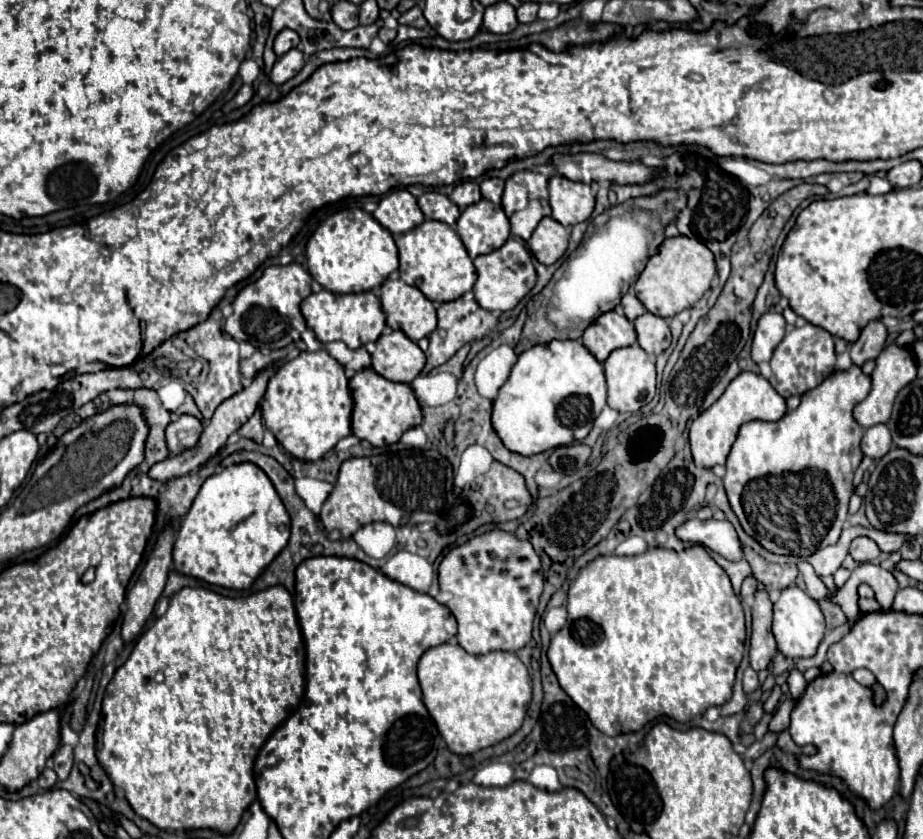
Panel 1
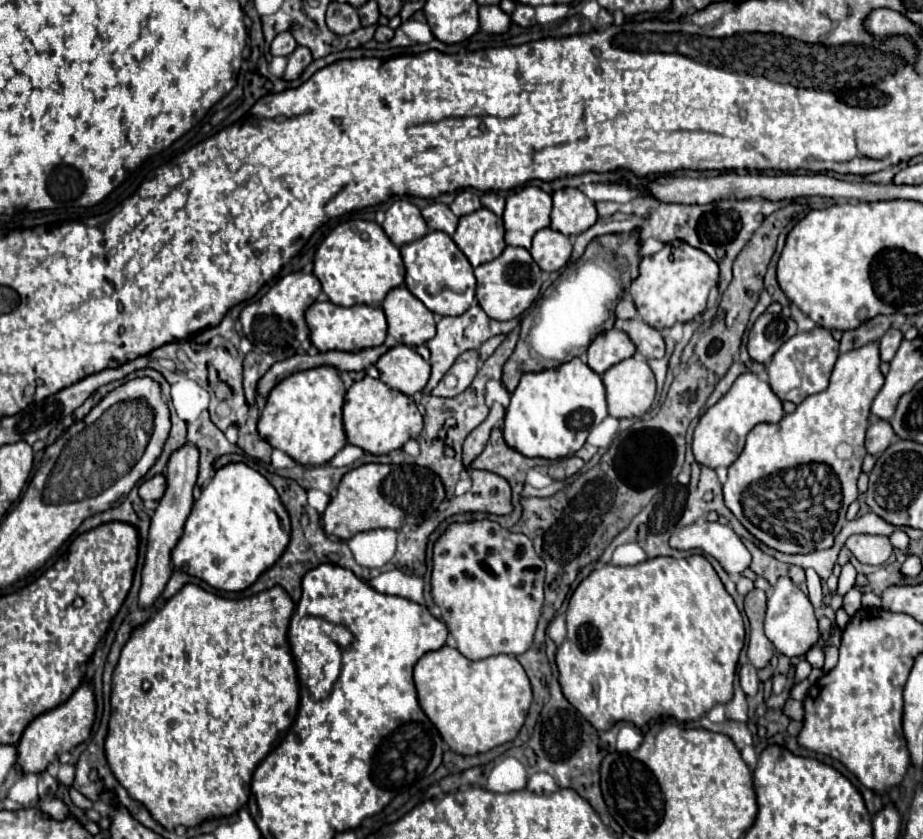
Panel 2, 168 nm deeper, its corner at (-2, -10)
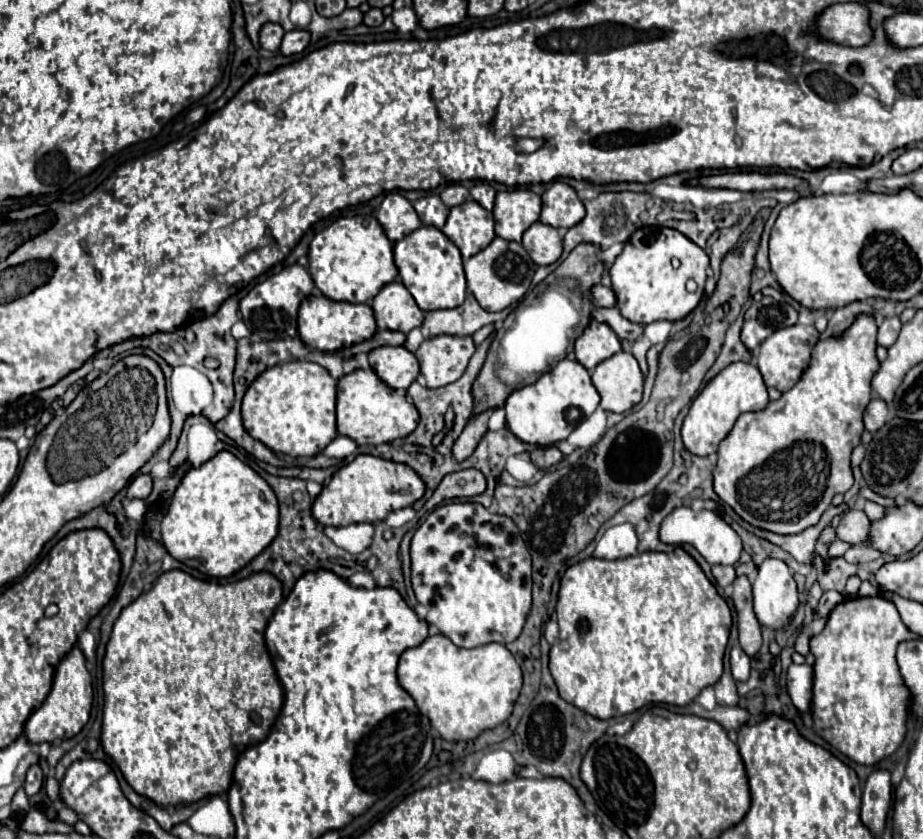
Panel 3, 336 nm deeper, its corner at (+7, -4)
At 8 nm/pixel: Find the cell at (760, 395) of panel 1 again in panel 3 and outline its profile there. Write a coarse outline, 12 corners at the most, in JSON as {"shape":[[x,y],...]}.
{"shape":[[727,365],[691,403],[685,449],[717,453],[741,413],[763,411],[759,369]]}

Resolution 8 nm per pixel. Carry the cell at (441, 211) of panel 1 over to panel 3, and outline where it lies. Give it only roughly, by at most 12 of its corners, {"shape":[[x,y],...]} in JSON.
{"shape":[[439,195],[421,197],[415,207],[423,225],[443,229],[449,209]]}

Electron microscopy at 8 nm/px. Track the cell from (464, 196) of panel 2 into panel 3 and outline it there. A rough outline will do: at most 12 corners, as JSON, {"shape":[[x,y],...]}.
{"shape":[[450,183],[441,201],[451,209],[469,199],[469,189]]}

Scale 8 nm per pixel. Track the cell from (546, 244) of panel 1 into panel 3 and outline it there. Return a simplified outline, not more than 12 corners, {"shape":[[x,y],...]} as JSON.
{"shape":[[541,221],[523,233],[523,247],[537,265],[561,257],[561,237]]}

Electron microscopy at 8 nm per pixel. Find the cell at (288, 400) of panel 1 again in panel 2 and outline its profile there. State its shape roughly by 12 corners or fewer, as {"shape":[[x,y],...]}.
{"shape":[[334,367],[270,391],[258,433],[300,465],[346,445]]}

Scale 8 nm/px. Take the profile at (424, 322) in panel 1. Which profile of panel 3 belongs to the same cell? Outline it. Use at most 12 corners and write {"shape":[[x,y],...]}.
{"shape":[[399,279],[371,307],[379,329],[409,333],[425,313]]}

